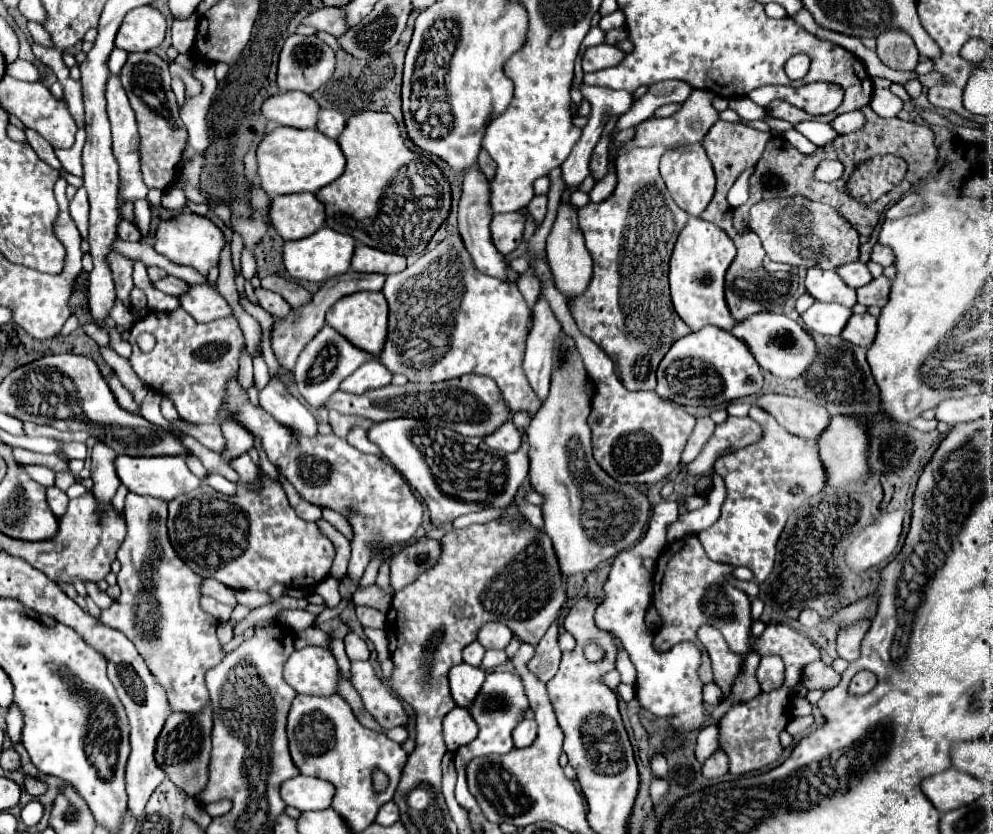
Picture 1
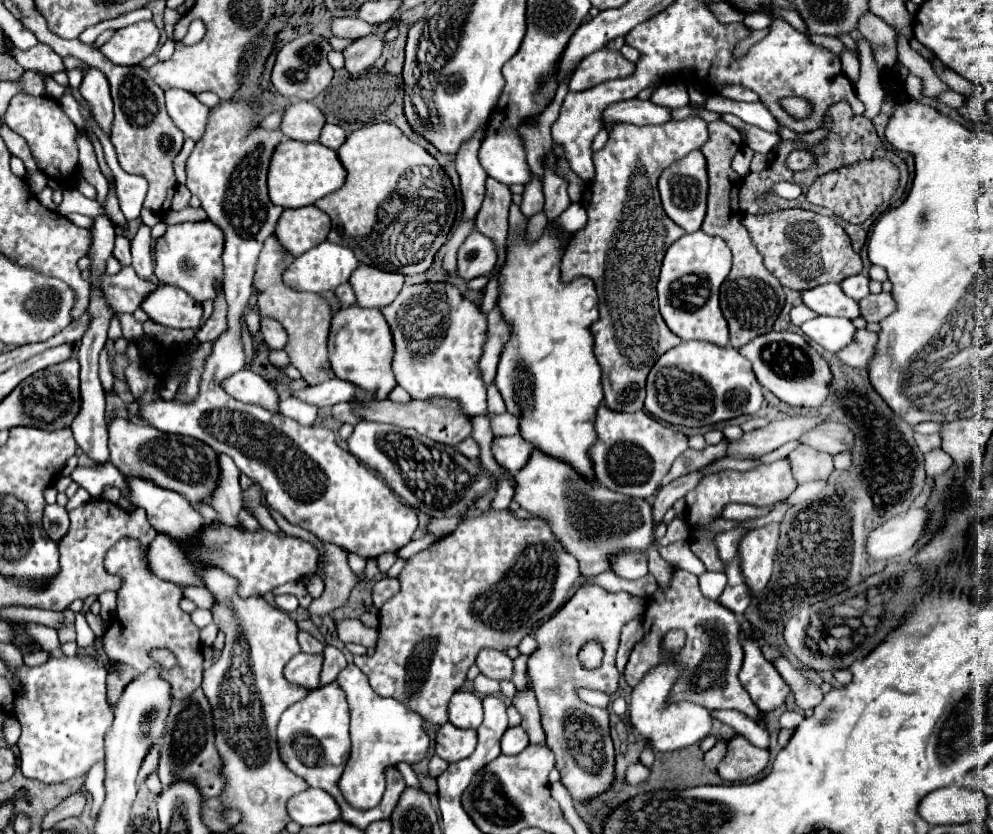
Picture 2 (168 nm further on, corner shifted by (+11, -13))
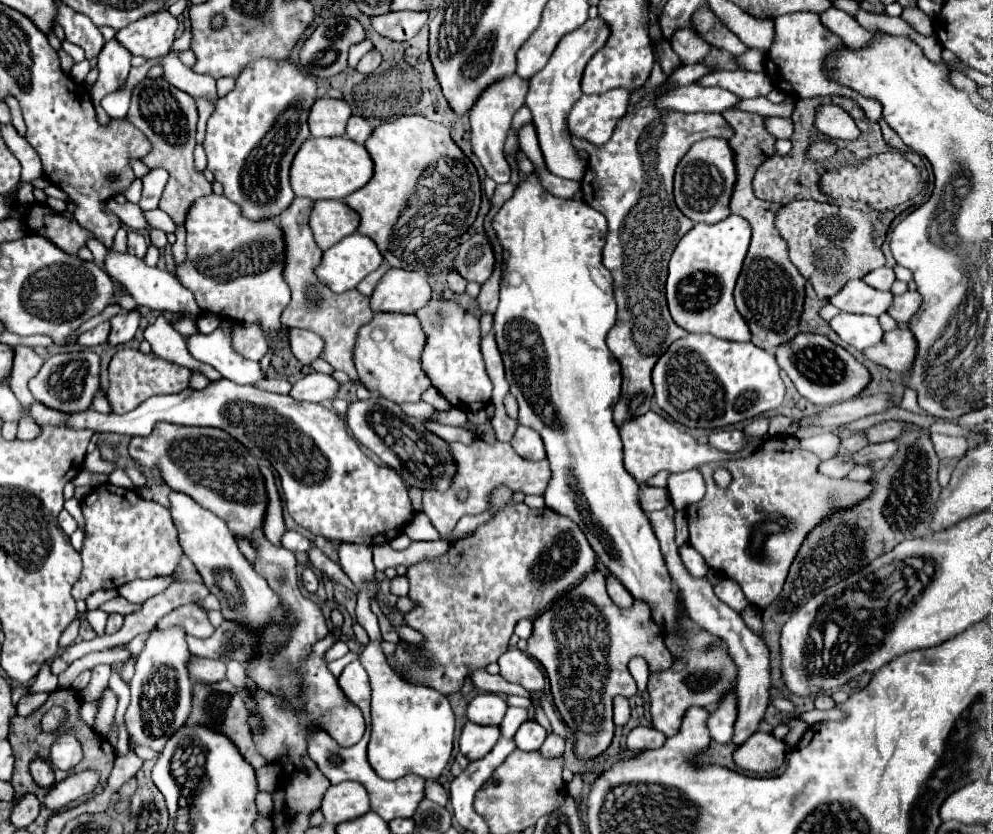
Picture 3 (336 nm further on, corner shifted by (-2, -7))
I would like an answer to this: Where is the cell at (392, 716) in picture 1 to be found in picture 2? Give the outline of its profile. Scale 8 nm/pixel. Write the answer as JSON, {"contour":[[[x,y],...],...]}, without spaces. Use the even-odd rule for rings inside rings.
{"contour":[[[348,664],[336,678],[336,682],[340,684],[340,688],[346,692],[346,700],[350,706],[350,736],[352,736],[352,754],[350,760],[346,764],[346,770],[340,778],[340,790],[344,794],[344,798],[360,810],[368,810],[368,808],[376,808],[382,800],[384,794],[384,768],[388,766],[396,766],[398,762],[408,762],[414,764],[418,760],[424,758],[430,738],[424,730],[424,720],[420,716],[416,716],[416,712],[404,708],[404,704],[392,700],[392,698],[382,698],[378,696],[370,684],[368,678],[360,672],[360,668],[356,664]]]}

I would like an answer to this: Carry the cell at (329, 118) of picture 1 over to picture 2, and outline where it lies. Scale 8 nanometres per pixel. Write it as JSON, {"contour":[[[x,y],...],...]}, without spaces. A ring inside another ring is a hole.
{"contour":[[[324,124],[318,142],[324,144],[324,146],[328,146],[328,148],[332,148],[332,150],[338,150],[344,144],[344,140],[346,140],[346,132],[340,126],[336,126],[336,124]]]}

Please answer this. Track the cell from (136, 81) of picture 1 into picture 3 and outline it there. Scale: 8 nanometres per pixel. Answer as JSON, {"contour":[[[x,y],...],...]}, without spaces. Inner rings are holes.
{"contour":[[[145,78],[141,84],[137,84],[131,108],[127,118],[143,130],[143,134],[153,142],[153,150],[143,158],[143,162],[149,168],[165,168],[169,172],[169,182],[163,192],[159,208],[171,216],[175,224],[185,224],[185,210],[193,198],[201,198],[205,194],[211,194],[211,184],[205,180],[201,172],[197,172],[193,164],[193,148],[195,148],[195,128],[197,128],[197,106],[195,100],[177,90],[175,86],[169,86],[163,78]]]}

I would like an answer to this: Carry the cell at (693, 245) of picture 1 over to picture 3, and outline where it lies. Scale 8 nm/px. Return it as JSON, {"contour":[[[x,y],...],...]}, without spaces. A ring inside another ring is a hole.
{"contour":[[[731,214],[717,224],[695,224],[679,240],[669,260],[669,276],[665,284],[667,306],[677,326],[687,332],[713,334],[733,342],[751,340],[751,330],[733,302],[733,288],[741,272],[749,240],[751,226],[737,214]]]}

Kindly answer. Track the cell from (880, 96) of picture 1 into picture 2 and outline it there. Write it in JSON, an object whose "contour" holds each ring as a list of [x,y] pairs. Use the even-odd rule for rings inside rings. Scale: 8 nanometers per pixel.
{"contour":[[[864,38],[858,40],[858,48],[860,48],[860,54],[862,54],[862,60],[860,60],[860,80],[856,82],[856,94],[866,108],[864,118],[874,120],[880,114],[886,92],[880,86],[880,76],[876,72],[872,52],[870,52],[868,42]]]}

